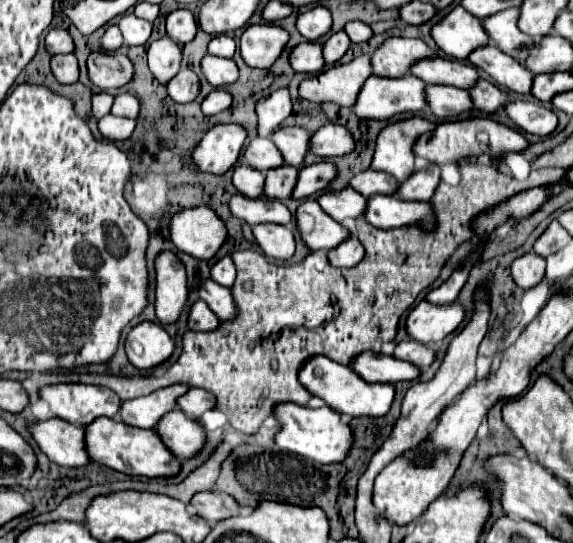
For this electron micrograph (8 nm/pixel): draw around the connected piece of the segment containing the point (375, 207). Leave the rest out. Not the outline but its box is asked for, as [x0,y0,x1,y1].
[365,195,437,231]

